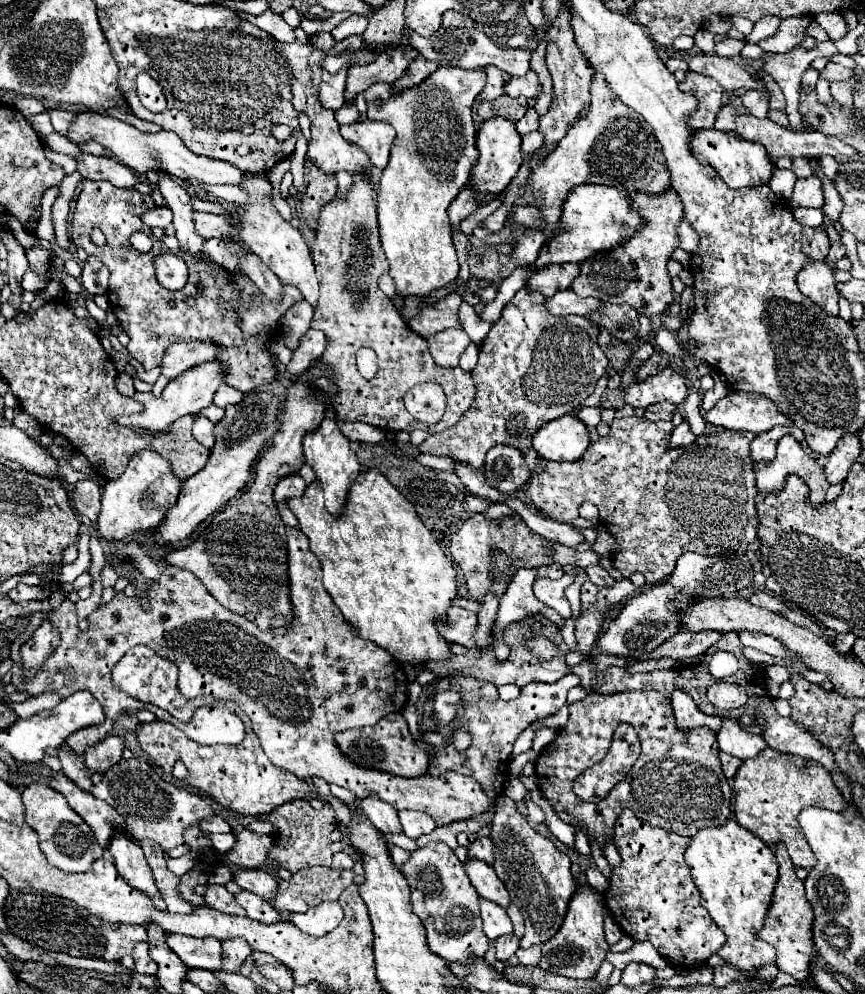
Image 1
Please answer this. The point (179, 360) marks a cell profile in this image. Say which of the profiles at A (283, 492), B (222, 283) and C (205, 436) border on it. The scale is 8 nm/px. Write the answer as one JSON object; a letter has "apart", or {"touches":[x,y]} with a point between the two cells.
{"A":"apart","B":{"touches":[193,340]},"C":"apart"}

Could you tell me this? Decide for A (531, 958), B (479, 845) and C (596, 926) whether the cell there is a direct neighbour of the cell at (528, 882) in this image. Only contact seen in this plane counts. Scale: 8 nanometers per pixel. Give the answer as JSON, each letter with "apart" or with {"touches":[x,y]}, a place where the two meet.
{"A":{"touches":[531,944]},"B":{"touches":[493,849]},"C":{"touches":[563,918]}}

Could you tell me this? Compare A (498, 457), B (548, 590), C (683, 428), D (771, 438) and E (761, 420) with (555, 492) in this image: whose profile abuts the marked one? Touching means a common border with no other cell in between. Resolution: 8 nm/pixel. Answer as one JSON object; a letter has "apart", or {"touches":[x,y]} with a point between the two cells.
{"A":{"touches":[526,481]},"B":"apart","C":{"touches":[679,446]},"D":{"touches":[749,449]},"E":{"touches":[739,430]}}

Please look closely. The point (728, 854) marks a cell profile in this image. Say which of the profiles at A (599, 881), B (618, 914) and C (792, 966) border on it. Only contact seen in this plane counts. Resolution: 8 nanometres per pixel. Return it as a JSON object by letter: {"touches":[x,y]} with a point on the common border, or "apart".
{"A":"apart","B":{"touches":[700,897]},"C":{"touches":[768,907]}}

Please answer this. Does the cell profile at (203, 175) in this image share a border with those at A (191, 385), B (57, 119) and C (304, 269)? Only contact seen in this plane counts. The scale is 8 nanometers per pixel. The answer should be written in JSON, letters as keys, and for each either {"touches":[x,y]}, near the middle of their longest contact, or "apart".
{"A":"apart","B":{"touches":[70,123]},"C":{"touches":[252,176]}}

